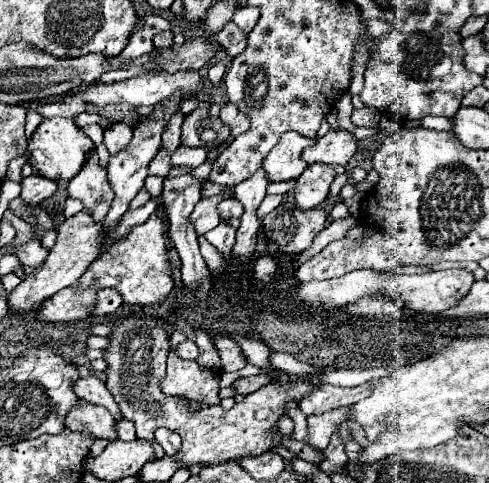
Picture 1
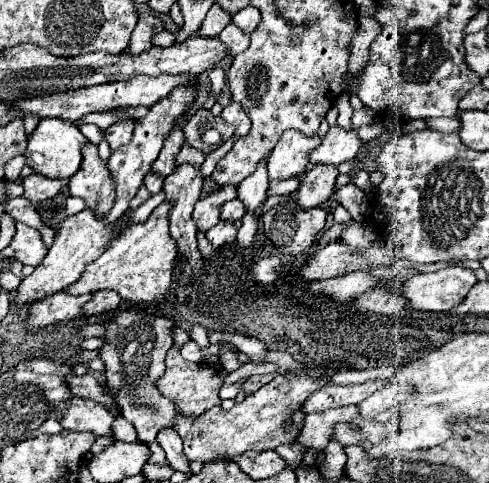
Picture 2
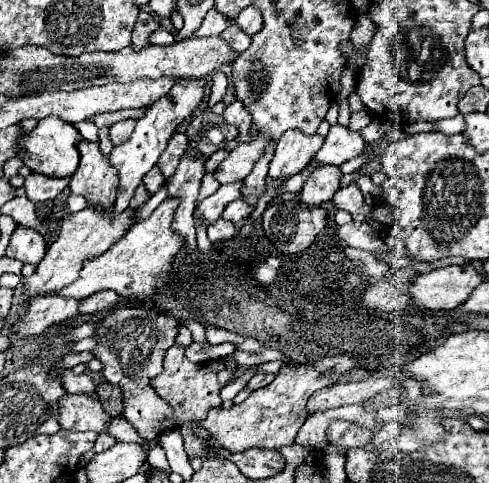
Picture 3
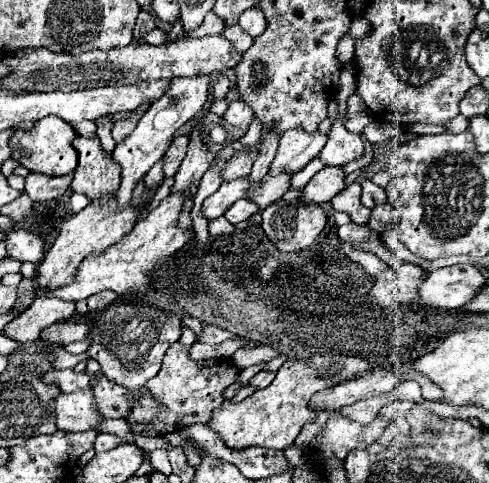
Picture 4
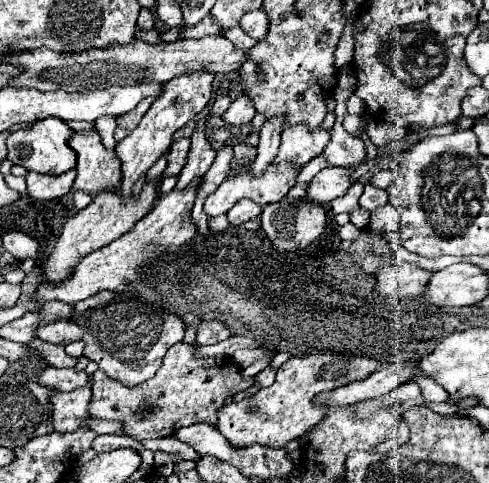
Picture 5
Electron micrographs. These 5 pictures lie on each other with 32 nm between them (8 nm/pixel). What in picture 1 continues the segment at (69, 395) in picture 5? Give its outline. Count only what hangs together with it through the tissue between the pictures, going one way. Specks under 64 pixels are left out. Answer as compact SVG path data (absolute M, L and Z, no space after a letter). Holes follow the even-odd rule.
M82 402L66 416L66 426L74 432L86 432L94 438L104 438L108 442L116 440L116 420L104 406Z

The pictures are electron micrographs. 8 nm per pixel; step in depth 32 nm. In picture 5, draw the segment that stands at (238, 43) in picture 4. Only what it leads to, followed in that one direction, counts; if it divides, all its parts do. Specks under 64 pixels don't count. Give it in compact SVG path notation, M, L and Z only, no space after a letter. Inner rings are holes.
M238 26L228 28L228 32L224 32L224 36L226 36L236 48L240 48L240 50L250 50L252 44L256 44L256 40L250 38L250 36L248 36L242 28L238 28Z

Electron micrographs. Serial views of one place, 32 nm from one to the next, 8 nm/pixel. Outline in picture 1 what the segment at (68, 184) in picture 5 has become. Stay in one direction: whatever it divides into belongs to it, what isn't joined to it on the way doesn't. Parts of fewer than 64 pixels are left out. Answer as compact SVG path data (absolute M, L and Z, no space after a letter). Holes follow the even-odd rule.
M38 174L22 178L20 184L22 184L20 200L24 200L26 204L40 204L42 200L50 198L58 188L58 184L54 180L48 180L48 178L38 176Z

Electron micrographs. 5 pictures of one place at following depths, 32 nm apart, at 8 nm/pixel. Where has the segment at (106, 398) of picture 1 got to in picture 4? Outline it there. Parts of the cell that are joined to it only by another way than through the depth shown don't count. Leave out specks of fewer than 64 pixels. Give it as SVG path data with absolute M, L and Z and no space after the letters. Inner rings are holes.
M50 368L44 374L44 380L58 382L62 392L76 392L76 390L88 390L88 388L92 390L92 380L84 372L74 374L74 370L56 370L56 368Z

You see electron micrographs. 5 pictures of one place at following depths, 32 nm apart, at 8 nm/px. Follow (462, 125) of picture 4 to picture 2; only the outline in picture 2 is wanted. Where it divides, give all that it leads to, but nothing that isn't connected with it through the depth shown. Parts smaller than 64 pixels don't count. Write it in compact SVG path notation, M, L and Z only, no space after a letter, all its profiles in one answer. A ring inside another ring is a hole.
M458 115L454 118L430 118L425 120L425 123L428 128L447 134L457 132L458 128L460 128L460 118L458 118Z

